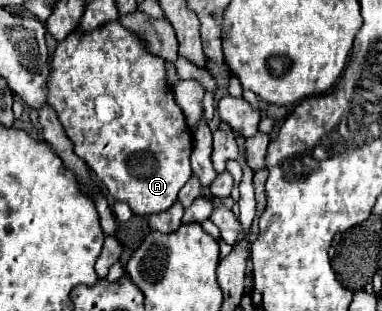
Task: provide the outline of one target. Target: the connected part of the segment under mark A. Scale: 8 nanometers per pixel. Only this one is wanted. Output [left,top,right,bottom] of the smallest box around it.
[48,21,192,217]

